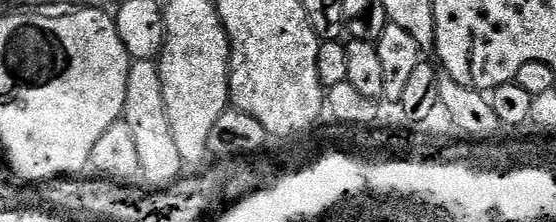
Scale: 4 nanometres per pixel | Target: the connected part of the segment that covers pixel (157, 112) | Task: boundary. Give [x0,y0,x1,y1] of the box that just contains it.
[123,60,183,190]

